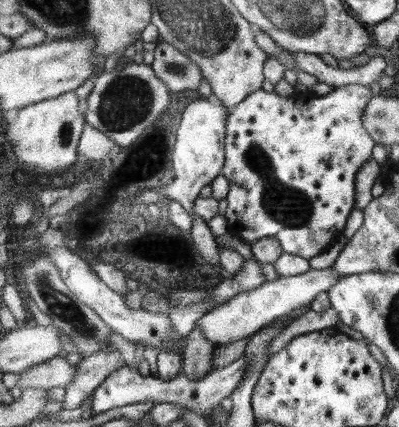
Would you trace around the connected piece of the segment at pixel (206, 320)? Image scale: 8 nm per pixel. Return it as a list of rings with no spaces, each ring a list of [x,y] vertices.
[[[333,268],[325,270],[309,269],[297,276],[279,277],[274,281],[265,281],[255,290],[239,292],[231,300],[216,306],[196,320],[196,326],[201,329],[203,336],[207,337],[214,345],[237,342],[250,334],[254,334],[264,326],[269,326],[275,319],[285,317],[291,310],[306,306],[320,292],[329,290],[341,276]]]

